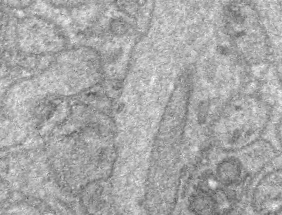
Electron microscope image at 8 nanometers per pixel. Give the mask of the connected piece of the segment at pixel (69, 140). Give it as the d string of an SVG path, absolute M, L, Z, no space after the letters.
M73 101L68 118L52 131L44 144L44 151L59 184L68 191L80 194L87 184L108 179L116 158L115 133L110 114Z

